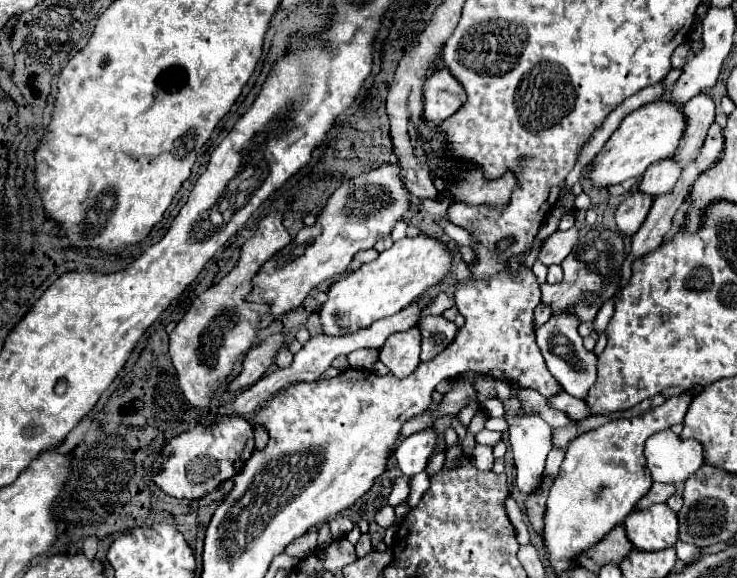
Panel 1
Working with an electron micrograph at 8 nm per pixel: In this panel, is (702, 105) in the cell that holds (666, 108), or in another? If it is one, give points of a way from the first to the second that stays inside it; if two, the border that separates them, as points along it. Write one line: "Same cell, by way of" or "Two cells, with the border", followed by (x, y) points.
Two cells, with the border (673, 159), (674, 155), (677, 153), (680, 143), (683, 141), (683, 134), (686, 132), (687, 117), (686, 114), (683, 112), (684, 104)

